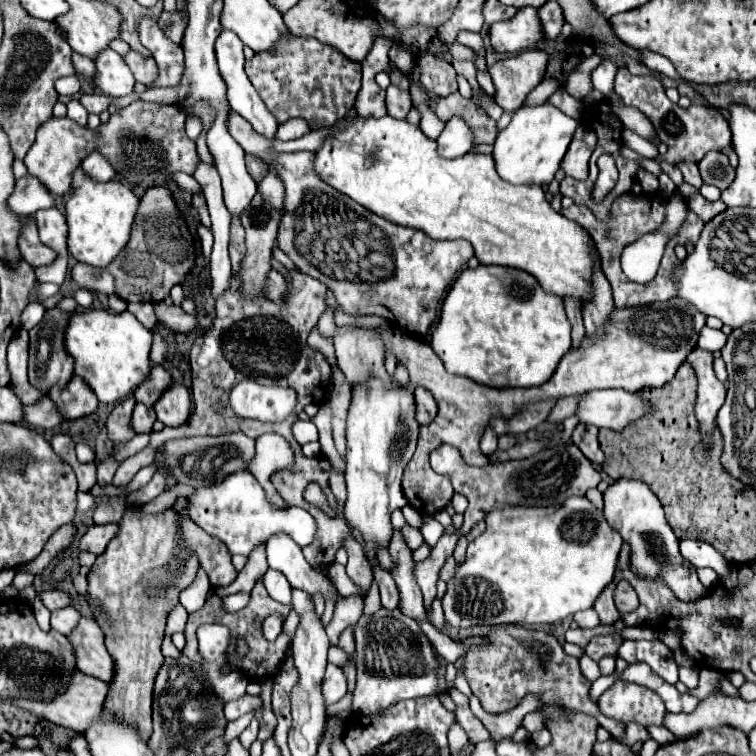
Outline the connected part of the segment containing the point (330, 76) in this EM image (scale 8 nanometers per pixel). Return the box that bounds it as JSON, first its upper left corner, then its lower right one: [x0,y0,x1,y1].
[245,36,361,130]

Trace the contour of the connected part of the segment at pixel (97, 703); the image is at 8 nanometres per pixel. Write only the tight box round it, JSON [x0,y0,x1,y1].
[15,672,109,734]

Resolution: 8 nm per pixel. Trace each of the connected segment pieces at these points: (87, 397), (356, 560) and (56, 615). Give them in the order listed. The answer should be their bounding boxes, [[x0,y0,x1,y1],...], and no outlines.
[[49,374,99,420],[343,534,373,590],[51,606,81,636]]

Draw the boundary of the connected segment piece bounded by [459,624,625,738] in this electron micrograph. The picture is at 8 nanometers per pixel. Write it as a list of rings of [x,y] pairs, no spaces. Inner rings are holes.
[[[495,626],[485,636],[485,646],[471,646],[465,658],[465,664],[459,668],[465,670],[471,692],[481,700],[483,708],[491,714],[507,712],[505,708],[515,708],[527,694],[535,694],[541,700],[541,706],[563,706],[573,712],[583,712],[595,716],[597,722],[615,738],[625,730],[621,722],[603,716],[597,712],[597,704],[589,700],[591,682],[579,670],[579,660],[567,656],[557,638],[543,630],[529,630],[523,626]]]

